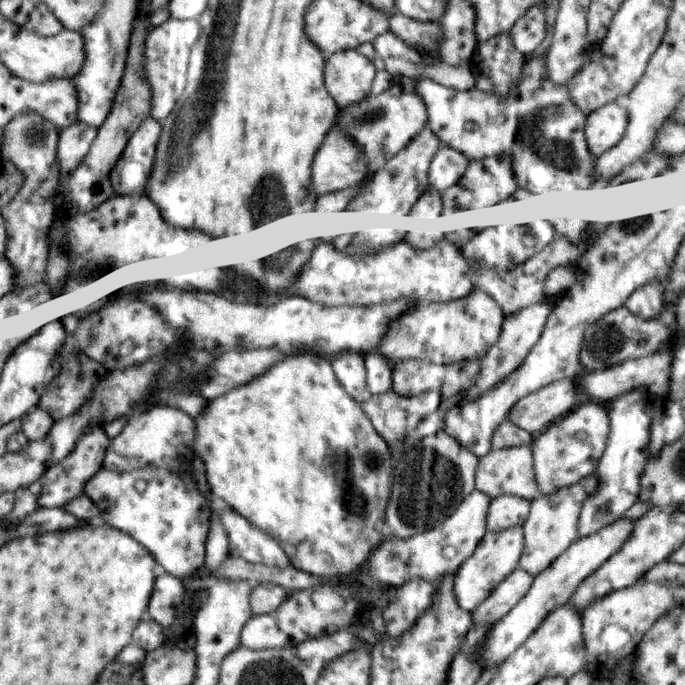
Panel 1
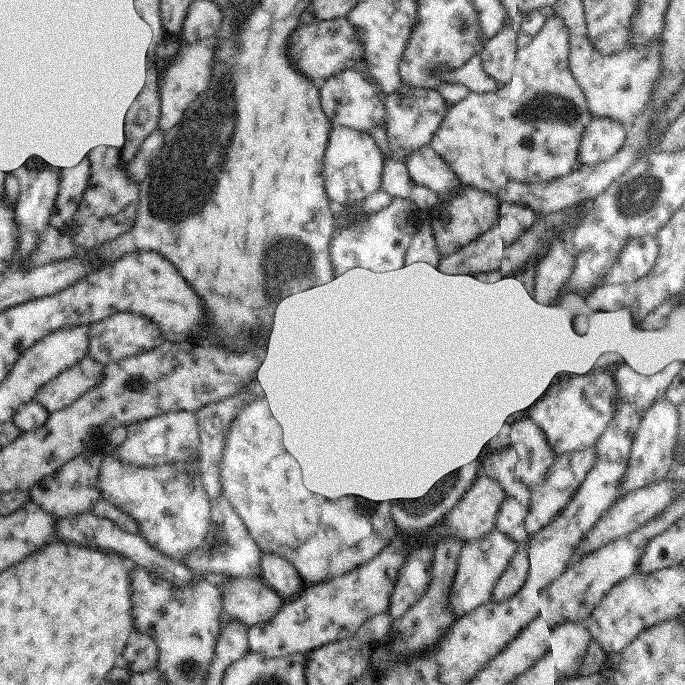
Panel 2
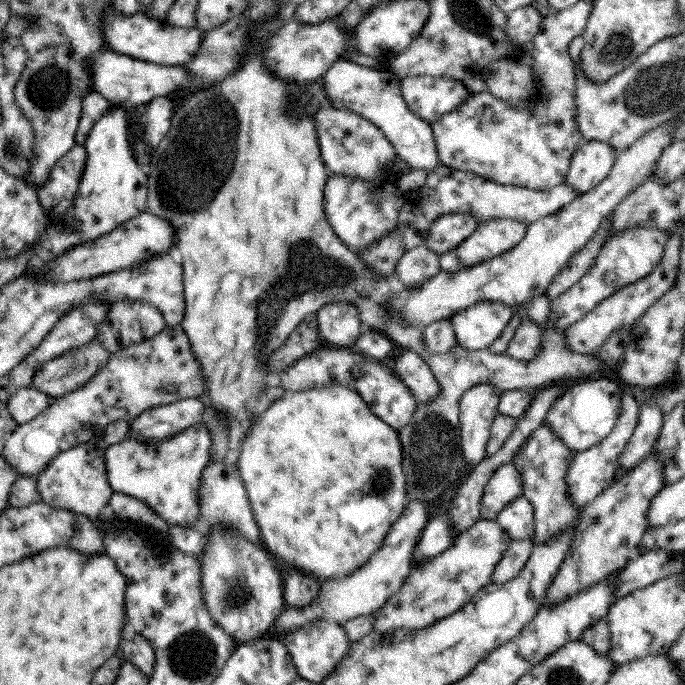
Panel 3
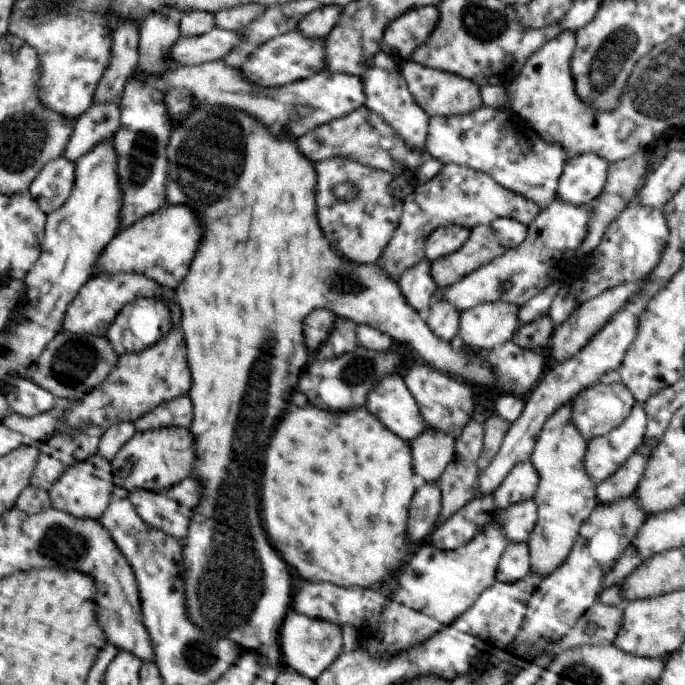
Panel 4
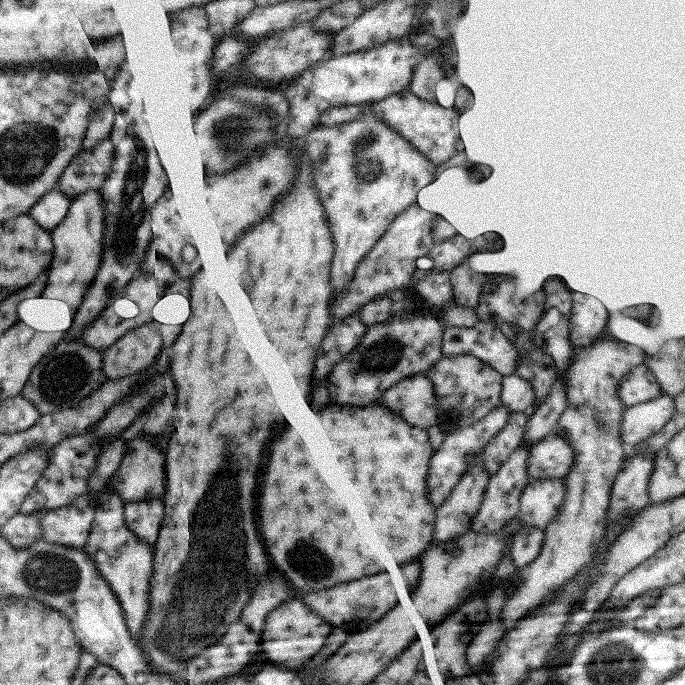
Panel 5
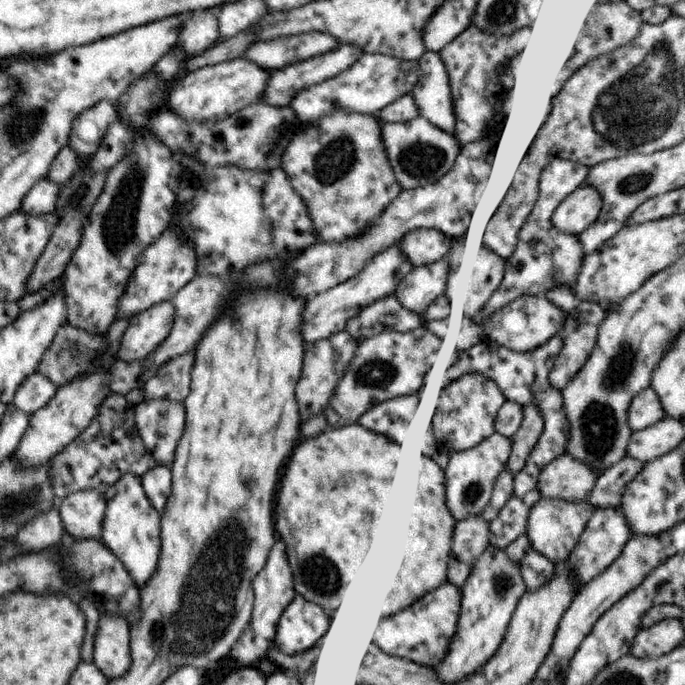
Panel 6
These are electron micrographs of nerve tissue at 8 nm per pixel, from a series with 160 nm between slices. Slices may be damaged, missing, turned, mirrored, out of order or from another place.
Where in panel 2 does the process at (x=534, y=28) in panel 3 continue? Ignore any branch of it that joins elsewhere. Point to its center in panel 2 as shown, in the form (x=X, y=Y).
(x=500, y=56)

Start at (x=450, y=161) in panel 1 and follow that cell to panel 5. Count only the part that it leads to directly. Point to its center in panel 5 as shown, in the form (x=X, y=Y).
(x=428, y=82)

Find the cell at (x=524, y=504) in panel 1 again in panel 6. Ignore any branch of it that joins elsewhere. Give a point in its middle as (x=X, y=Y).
(x=555, y=528)

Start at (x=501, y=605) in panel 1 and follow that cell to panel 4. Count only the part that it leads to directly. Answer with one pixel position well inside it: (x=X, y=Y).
(x=515, y=564)

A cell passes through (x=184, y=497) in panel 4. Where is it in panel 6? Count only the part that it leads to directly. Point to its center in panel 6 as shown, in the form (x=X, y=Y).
(x=157, y=482)

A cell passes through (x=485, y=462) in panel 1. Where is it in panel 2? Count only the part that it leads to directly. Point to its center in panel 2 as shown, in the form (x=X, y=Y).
(x=522, y=450)

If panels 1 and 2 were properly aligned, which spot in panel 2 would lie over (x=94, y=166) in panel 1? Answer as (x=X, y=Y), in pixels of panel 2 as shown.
(x=96, y=181)

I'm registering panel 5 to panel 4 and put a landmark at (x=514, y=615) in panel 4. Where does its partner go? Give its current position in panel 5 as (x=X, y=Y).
(x=520, y=600)

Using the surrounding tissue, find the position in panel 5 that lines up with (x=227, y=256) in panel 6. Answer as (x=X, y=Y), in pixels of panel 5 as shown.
(x=246, y=242)

